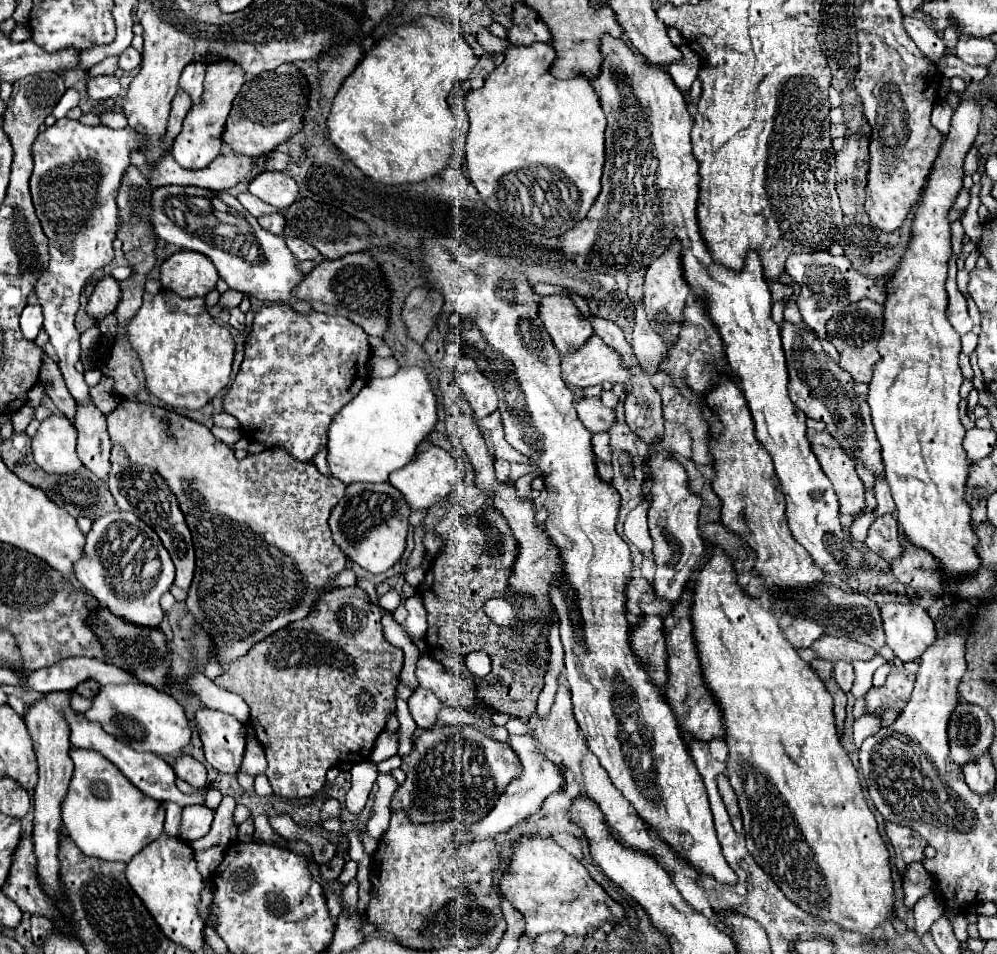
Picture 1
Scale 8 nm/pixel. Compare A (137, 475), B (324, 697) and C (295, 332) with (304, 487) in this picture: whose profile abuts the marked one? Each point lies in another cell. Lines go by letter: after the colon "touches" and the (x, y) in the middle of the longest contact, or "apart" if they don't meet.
A: touches (176, 498)
B: touches (279, 628)
C: touches (290, 453)

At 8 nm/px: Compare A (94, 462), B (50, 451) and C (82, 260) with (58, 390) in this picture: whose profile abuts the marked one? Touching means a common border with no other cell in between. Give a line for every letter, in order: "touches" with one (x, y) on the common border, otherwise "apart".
A: touches (75, 411)
B: touches (64, 416)
C: touches (65, 383)

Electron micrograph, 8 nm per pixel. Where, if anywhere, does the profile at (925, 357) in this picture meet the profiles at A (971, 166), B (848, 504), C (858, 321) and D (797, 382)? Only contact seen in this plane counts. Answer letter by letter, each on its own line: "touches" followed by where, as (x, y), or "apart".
A: touches (964, 160)
B: apart
C: touches (876, 343)
D: touches (876, 436)

